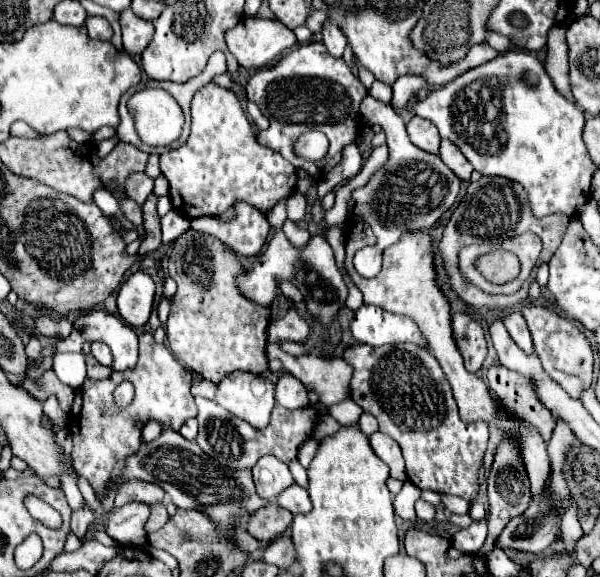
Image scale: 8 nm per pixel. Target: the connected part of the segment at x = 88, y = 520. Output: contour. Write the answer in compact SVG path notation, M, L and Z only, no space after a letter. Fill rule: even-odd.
M83 504L79 510L73 510L73 514L71 514L71 530L73 530L73 534L77 538L83 538L91 524L95 524L95 514L87 504Z

